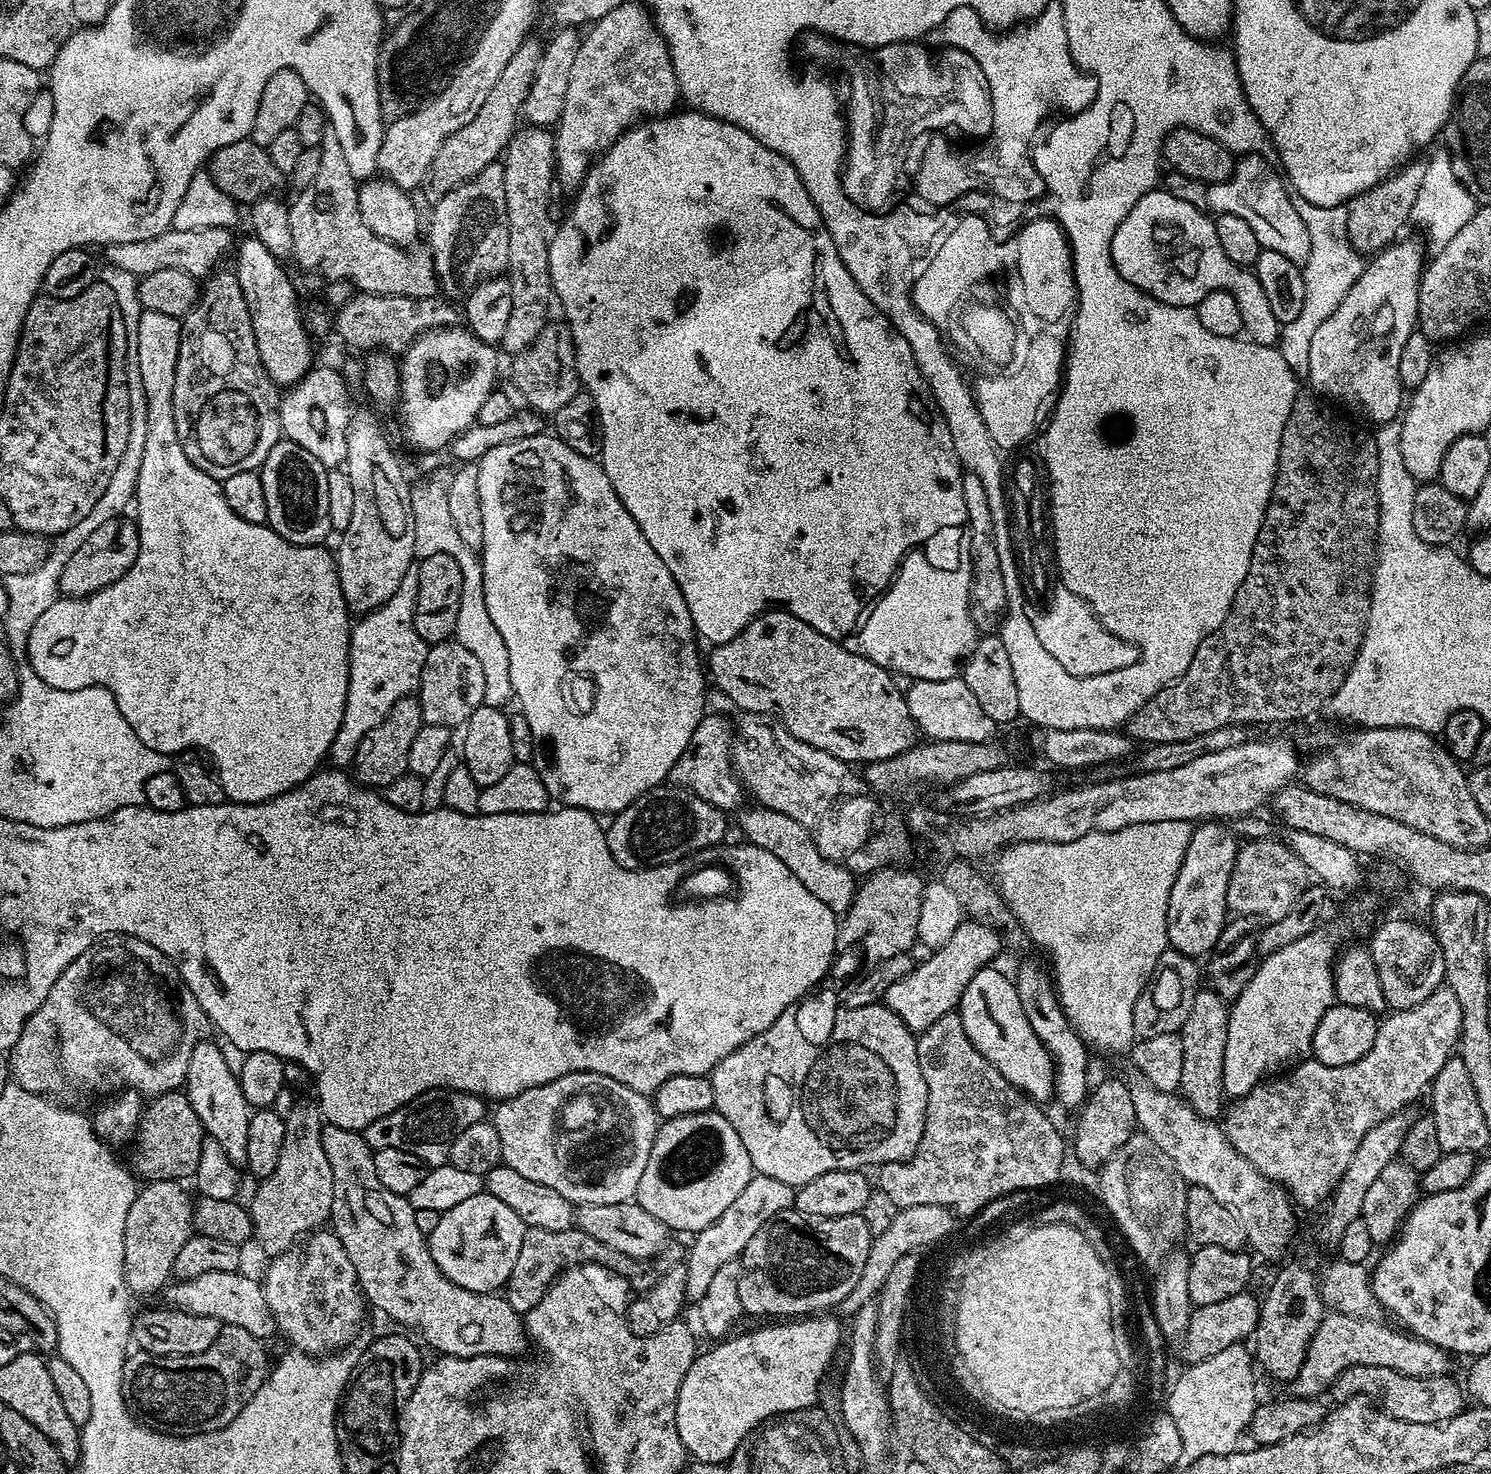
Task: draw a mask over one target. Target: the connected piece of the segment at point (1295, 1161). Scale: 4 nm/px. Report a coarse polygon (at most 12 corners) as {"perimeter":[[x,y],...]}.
{"perimeter":[[1447,986],[1379,1021],[1350,1066],[1254,1085],[1222,1127],[1299,1207],[1457,1047]]}

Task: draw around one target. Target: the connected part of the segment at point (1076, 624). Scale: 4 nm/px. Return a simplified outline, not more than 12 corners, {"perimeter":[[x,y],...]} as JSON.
{"perimeter":[[1075,606],[1032,617],[1038,642],[1075,676],[1122,670],[1136,647]]}

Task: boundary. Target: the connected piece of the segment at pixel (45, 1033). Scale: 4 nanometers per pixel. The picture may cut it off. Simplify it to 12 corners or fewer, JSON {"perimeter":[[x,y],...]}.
{"perimeter":[[142,938],[82,950],[10,1049],[49,1098],[184,1084],[210,1021]]}

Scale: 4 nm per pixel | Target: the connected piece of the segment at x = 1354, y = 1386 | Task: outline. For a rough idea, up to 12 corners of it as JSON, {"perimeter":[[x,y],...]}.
{"perimeter":[[1386,1366],[1336,1376],[1336,1402],[1363,1396],[1402,1422],[1441,1424],[1466,1408],[1451,1375]]}

